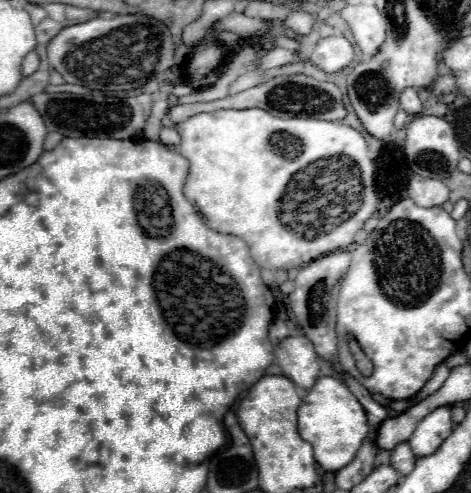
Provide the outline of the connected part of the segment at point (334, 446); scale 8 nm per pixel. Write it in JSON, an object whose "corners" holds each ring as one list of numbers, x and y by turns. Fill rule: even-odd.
{"corners":[[320,376,298,408,298,432,314,446,314,458,326,472,336,472,352,462,368,436,368,416,348,386,334,376]]}

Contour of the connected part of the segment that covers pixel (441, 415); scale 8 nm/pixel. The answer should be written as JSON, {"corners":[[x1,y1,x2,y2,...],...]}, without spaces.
{"corners":[[448,406,436,408,418,424,408,444,412,446,416,456,430,456,452,434,452,428,454,424,452,424,450,408]]}

